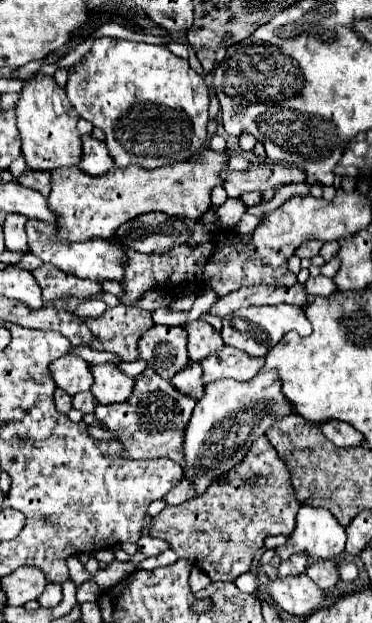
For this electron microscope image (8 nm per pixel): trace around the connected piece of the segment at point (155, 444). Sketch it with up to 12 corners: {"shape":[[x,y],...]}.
{"shape":[[146,369],[124,403],[98,405],[130,459],[184,465],[194,399]]}

